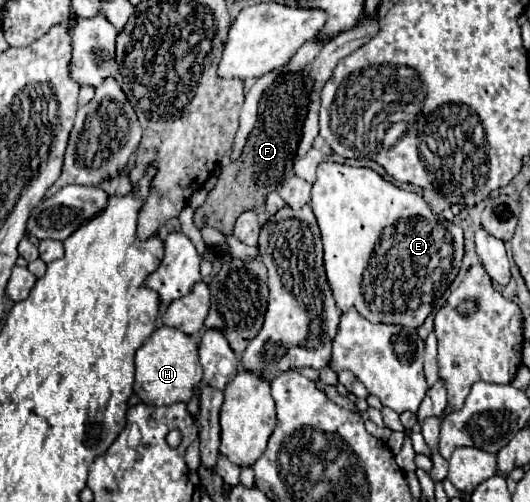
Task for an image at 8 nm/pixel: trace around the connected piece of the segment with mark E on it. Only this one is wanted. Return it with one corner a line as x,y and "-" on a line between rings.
319,164
311,208
323,238
327,282
341,312
355,308
371,322
419,328
461,268
463,230
439,220
419,194
393,186
371,168

